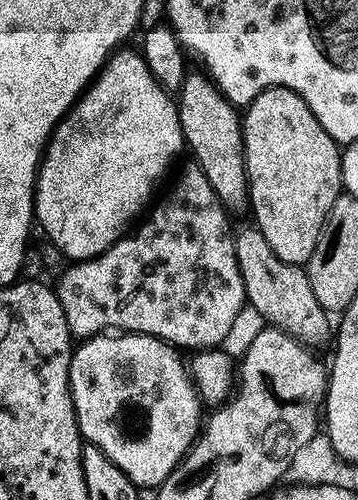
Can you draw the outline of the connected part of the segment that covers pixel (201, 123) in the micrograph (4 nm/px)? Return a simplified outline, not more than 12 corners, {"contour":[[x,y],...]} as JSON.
{"contour":[[205,72],[177,98],[185,148],[231,214],[250,208],[242,117]]}

